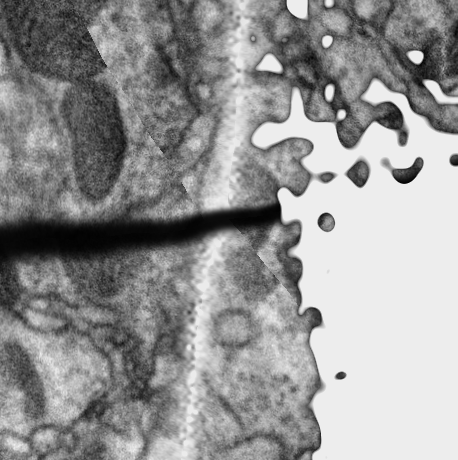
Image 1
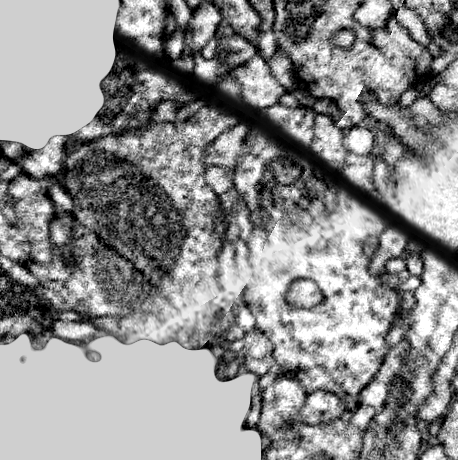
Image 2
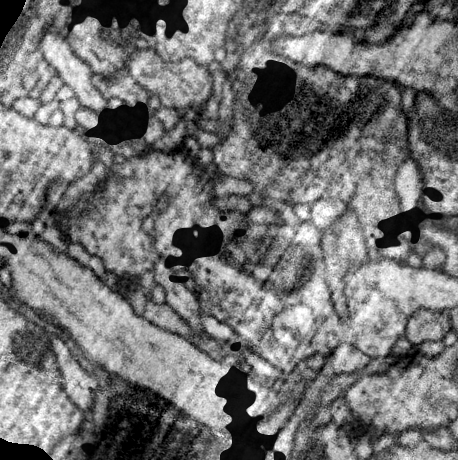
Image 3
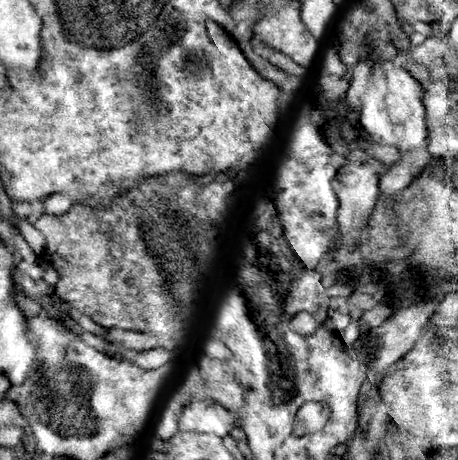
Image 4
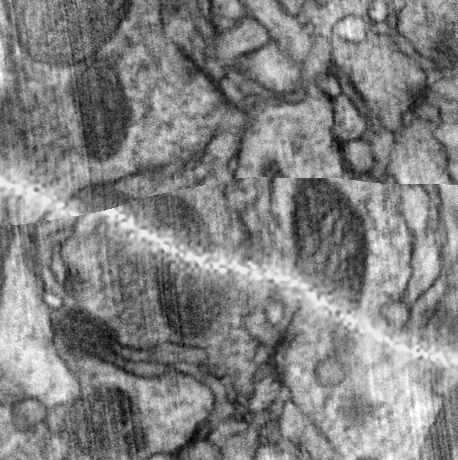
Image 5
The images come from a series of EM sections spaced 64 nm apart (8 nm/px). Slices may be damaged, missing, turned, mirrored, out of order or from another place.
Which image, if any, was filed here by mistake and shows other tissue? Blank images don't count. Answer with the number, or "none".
none

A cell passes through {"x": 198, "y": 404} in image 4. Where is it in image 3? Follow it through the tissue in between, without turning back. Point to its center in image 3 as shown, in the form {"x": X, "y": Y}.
{"x": 75, "y": 74}

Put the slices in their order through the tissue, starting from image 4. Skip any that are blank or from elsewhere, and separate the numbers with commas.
4, 5, 1, 2, 3

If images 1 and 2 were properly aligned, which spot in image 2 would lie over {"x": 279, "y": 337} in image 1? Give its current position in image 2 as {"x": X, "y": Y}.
{"x": 343, "y": 300}

